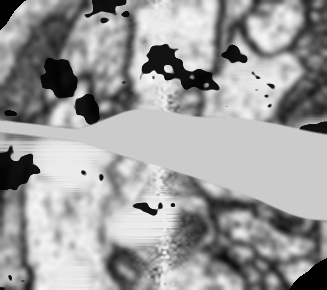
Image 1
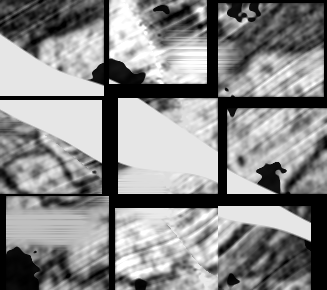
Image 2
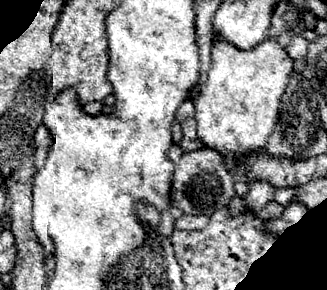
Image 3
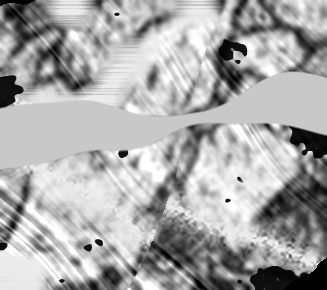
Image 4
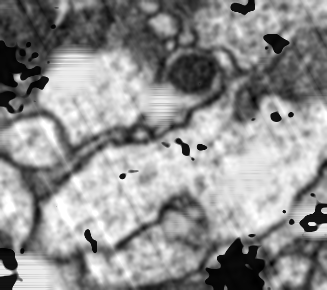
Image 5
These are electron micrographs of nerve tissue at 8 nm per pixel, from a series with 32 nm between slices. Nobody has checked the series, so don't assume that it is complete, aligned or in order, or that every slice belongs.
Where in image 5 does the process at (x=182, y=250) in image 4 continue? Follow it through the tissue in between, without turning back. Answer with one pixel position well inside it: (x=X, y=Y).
(x=189, y=78)

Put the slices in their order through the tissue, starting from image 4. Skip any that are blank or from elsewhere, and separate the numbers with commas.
4, 2, 5, 3, 1

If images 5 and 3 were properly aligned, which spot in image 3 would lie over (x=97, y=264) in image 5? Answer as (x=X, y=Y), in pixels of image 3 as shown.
(x=105, y=1)

